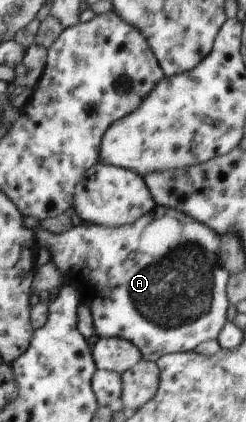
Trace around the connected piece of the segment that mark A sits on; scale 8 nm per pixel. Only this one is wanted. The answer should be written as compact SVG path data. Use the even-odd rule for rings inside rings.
M155 206L154 209L145 217L142 215L140 219L131 224L125 224L120 227L104 227L100 225L90 225L84 223L75 224L64 233L50 233L48 230L40 229L35 235L38 246L48 249L51 255L51 262L58 267L58 271L64 277L66 286L75 287L79 293L81 303L86 303L92 309L92 319L94 321L95 335L99 338L124 338L126 341L133 343L140 351L140 355L144 360L157 362L164 354L173 354L180 352L189 352L196 349L197 345L208 340L216 340L218 333L222 331L224 323L226 323L229 301L227 298L226 288L227 280L230 279L230 273L224 269L222 263L219 262L220 254L220 236L204 223L192 219L190 215L176 209L168 209L164 206Z

